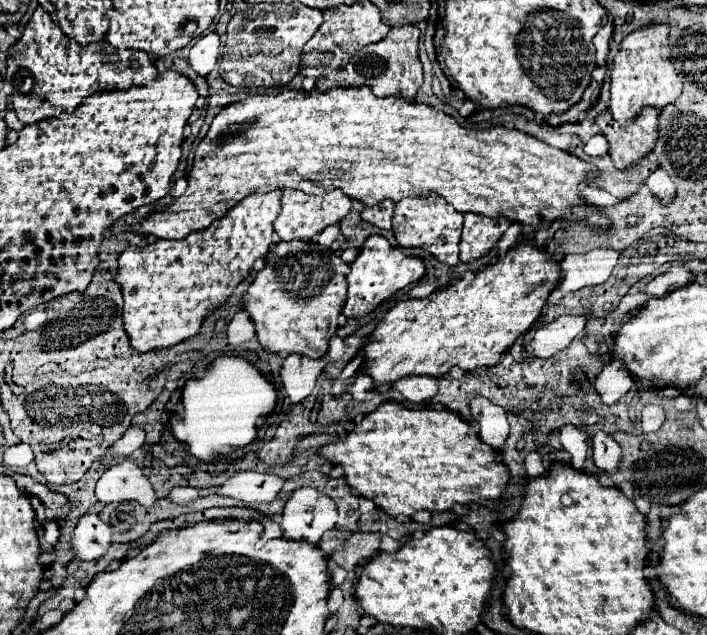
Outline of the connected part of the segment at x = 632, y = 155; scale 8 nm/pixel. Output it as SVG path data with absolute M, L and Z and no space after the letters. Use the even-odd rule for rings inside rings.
M645 106L639 116L627 124L613 120L609 110L603 110L595 118L597 126L609 142L609 156L617 168L625 170L653 150L657 140L657 116L657 108Z

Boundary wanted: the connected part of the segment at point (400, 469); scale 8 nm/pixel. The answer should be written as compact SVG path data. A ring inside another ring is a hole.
M383 402L373 412L365 414L359 424L355 424L353 432L345 438L335 438L321 446L319 454L327 458L331 464L341 466L345 470L345 480L353 492L359 496L371 498L381 510L391 514L393 518L407 522L411 514L417 510L451 510L455 502L459 504L485 504L501 498L505 484L509 480L507 468L501 464L499 452L491 446L483 444L473 428L463 422L455 412L447 408L405 408L399 402Z

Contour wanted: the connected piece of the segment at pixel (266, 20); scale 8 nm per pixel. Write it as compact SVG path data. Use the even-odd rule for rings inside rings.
M257 4L237 12L223 36L219 72L225 82L239 88L259 86L285 86L297 72L305 42L323 24L323 12L291 4Z

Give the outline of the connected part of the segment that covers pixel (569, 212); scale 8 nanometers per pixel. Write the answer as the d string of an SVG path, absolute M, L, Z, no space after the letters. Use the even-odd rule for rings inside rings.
M339 86L327 92L279 88L269 94L247 96L245 100L221 108L221 112L213 118L207 136L195 150L187 190L163 210L133 224L131 232L155 238L185 238L189 232L205 230L213 220L223 218L223 214L241 198L275 188L297 188L305 194L325 194L341 188L347 196L363 202L365 206L375 206L385 198L399 202L407 196L425 196L435 192L459 212L477 212L491 218L505 216L513 222L531 224L535 228L553 220L587 218L591 226L605 228L609 222L595 206L585 204L579 194L579 184L585 182L589 174L597 176L597 168L591 162L579 160L577 156L553 148L521 130L509 130L505 126L467 130L459 126L453 116L439 112L429 104L409 102L401 96L379 98L369 86Z

